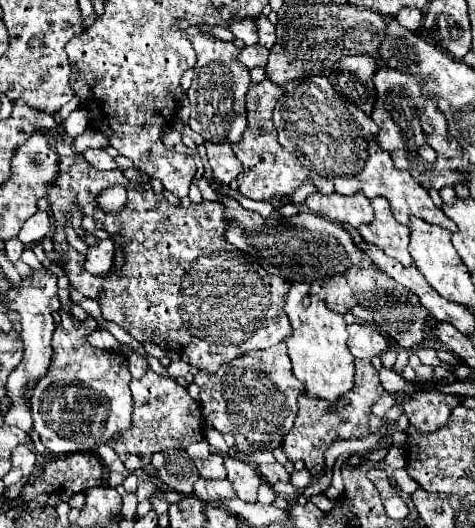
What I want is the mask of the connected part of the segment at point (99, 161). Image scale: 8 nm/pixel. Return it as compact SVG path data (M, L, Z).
M87 149L87 151L83 151L83 157L97 169L117 169L115 159L103 149Z

